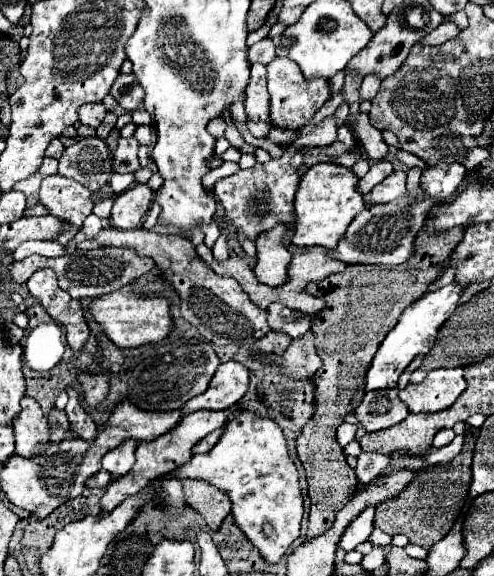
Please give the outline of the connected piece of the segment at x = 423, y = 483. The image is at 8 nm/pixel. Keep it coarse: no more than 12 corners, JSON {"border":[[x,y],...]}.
{"border":[[469,465],[415,473],[375,525],[429,549],[453,527]]}

